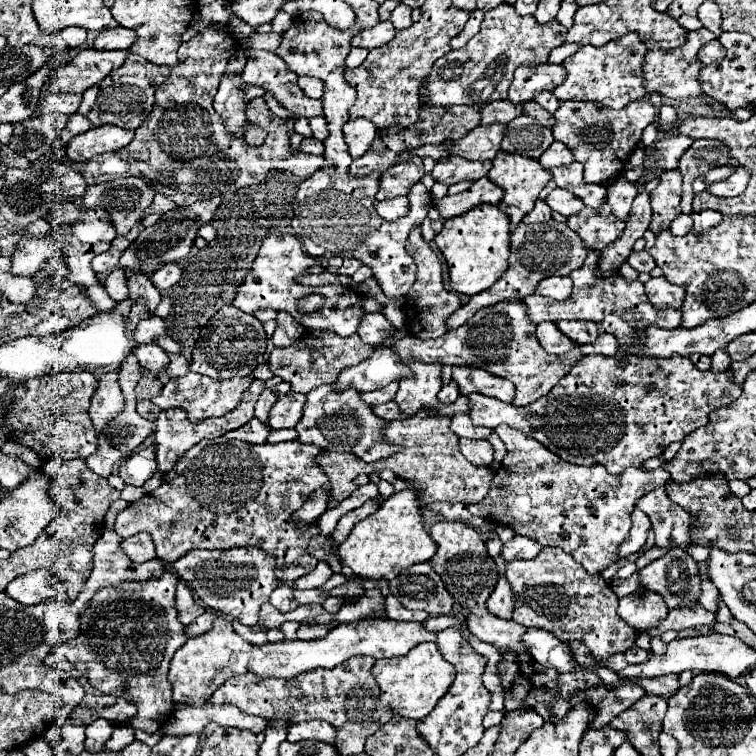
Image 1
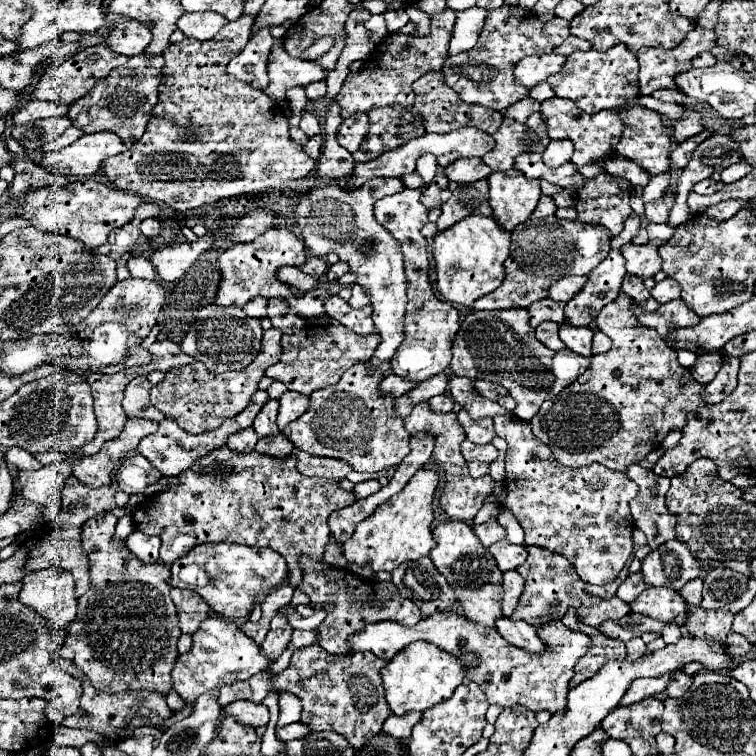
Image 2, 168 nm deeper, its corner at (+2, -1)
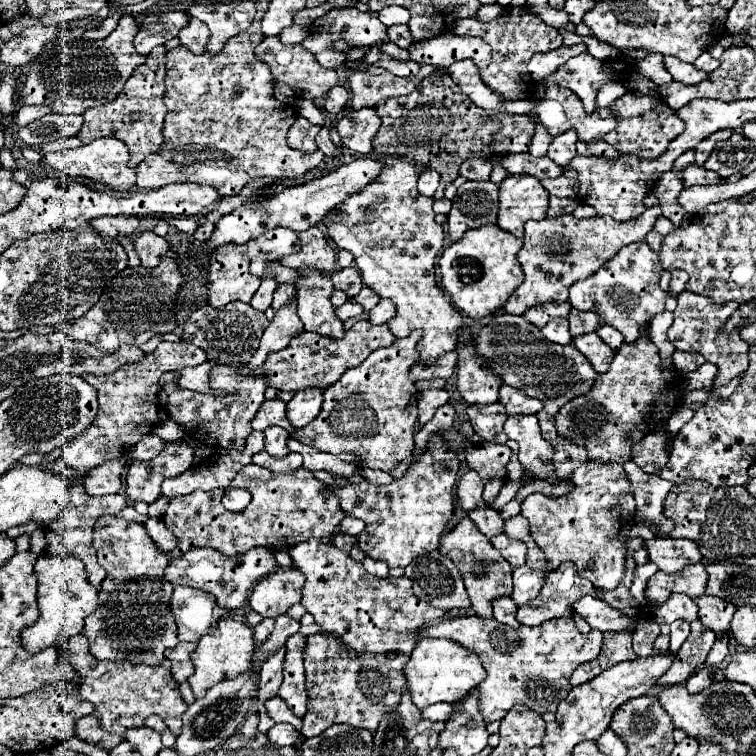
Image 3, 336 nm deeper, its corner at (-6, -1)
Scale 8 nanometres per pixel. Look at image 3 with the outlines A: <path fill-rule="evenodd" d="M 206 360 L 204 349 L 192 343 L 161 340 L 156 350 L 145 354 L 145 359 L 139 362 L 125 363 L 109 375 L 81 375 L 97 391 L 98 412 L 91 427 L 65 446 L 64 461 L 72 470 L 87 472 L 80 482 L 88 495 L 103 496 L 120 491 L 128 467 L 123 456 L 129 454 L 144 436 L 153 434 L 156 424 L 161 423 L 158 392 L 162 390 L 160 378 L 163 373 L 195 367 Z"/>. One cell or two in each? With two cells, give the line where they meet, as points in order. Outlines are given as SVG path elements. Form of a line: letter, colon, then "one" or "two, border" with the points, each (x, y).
A: two, border (122, 458), (111, 458), (93, 466), (87, 472)

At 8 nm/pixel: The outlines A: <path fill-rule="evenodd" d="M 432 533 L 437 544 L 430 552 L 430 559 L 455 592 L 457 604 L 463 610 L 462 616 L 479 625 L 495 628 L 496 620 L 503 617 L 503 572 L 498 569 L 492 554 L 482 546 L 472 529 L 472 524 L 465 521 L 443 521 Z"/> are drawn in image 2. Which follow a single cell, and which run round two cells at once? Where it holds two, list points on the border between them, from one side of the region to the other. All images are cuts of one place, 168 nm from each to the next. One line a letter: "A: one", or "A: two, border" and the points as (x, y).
A: one

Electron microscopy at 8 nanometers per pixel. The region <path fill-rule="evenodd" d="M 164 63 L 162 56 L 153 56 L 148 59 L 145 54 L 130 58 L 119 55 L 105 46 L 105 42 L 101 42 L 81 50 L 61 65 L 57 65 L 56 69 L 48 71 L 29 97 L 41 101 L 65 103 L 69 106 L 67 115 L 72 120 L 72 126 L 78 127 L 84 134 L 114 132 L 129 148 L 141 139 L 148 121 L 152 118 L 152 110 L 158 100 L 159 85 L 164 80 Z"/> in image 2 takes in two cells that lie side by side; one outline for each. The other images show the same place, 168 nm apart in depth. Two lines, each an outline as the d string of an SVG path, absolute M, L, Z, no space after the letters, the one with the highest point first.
M101 42L93 47L87 47L83 51L81 50L79 53L76 53L72 58L64 61L61 65L57 65L58 67L56 69L48 71L40 79L40 82L35 86L35 89L29 97L30 99L38 99L41 101L65 103L69 106L88 94L92 90L92 87L94 87L96 81L106 77L112 69L124 66L128 59L126 55L119 55L119 53L110 50L108 46L105 46L105 42Z
M141 54L130 57L124 66L112 69L106 77L96 81L88 94L69 105L67 115L72 120L72 126L78 127L84 134L114 132L129 148L141 139L152 118L159 85L164 80L164 63L162 56L148 59L145 54Z

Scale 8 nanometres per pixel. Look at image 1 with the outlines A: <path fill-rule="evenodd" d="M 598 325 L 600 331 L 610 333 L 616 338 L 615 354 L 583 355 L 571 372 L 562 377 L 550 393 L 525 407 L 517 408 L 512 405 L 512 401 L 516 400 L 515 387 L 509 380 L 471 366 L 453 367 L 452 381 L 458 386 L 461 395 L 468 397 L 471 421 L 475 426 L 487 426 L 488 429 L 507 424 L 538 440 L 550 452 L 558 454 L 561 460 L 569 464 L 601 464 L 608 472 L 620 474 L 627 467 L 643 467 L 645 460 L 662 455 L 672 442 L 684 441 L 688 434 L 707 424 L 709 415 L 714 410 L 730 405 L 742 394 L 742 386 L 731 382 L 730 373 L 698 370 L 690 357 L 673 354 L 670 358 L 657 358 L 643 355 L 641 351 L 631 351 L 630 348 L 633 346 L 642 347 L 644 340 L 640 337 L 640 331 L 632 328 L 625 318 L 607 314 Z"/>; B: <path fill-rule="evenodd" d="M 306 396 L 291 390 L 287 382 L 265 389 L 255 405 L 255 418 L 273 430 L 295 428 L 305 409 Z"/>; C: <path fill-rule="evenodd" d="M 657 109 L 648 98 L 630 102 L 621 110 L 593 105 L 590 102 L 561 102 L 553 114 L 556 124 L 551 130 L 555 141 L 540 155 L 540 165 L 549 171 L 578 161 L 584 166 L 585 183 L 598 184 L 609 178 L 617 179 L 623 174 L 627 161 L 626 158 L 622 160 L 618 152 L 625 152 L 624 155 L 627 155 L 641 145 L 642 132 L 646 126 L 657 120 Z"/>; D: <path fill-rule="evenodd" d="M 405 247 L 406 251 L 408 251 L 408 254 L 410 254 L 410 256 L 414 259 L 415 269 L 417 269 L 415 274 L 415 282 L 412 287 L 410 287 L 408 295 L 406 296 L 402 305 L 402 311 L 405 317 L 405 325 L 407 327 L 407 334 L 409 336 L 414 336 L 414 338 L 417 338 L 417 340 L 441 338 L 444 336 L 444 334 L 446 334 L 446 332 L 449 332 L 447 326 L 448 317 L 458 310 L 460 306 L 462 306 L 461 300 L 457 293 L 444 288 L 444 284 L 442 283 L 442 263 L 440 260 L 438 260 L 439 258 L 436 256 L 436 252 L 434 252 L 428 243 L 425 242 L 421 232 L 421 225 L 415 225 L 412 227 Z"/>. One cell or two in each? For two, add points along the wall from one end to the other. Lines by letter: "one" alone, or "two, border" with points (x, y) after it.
A: two, border (467, 396), (472, 392), (476, 392), (511, 403)
B: two, border (290, 388), (270, 408), (268, 416), (269, 425)
C: two, border (555, 141), (561, 141), (570, 150), (575, 160)
D: one

